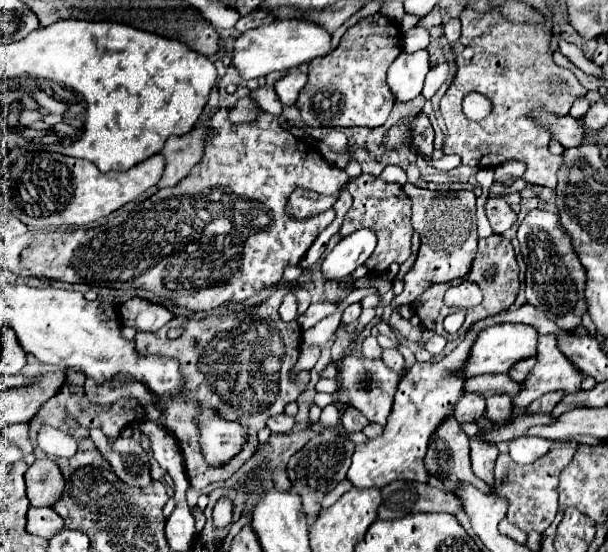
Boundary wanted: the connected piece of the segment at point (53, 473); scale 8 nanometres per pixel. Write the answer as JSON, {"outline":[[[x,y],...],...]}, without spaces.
{"outline":[[[35,459],[25,473],[25,485],[33,507],[51,507],[63,491],[63,475],[53,459]]]}

